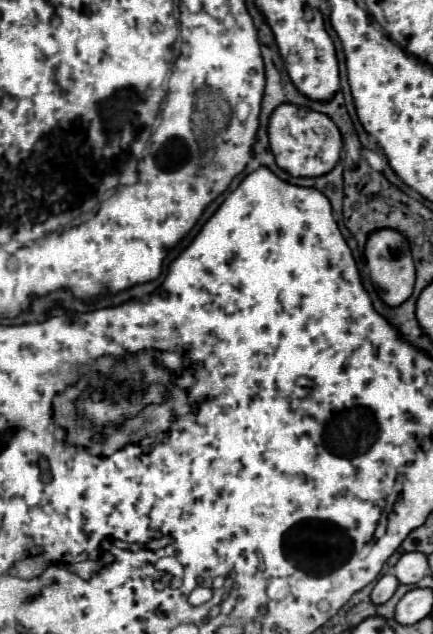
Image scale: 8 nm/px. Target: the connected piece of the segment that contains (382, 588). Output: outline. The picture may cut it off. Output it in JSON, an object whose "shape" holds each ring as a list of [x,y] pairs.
{"shape":[[[383,574],[377,580],[377,584],[375,584],[373,592],[371,592],[371,600],[375,604],[383,604],[383,602],[387,602],[395,594],[397,588],[399,588],[399,580],[393,574]]]}

